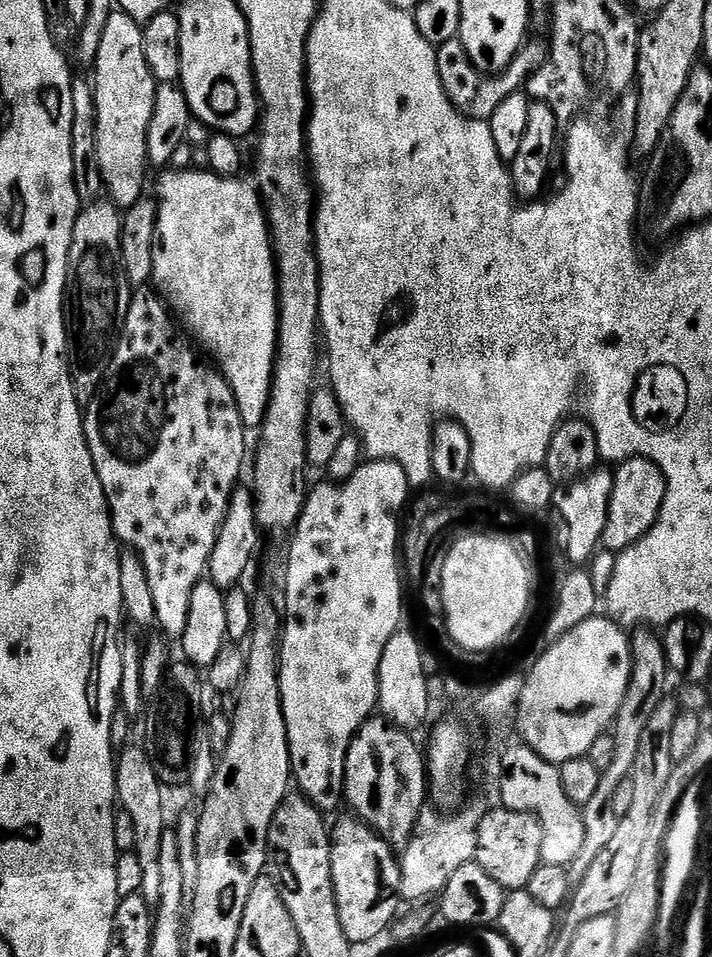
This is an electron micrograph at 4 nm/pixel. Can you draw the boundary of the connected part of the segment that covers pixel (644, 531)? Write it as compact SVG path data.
M635 456L632 460L623 461L614 472L614 490L610 498L610 514L606 518L603 547L608 547L612 554L619 554L649 535L655 529L652 527L660 511L663 508L665 511L667 498L668 480L653 460L647 456Z

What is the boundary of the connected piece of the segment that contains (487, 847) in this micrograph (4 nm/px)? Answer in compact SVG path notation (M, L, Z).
M502 807L492 809L479 823L478 844L474 863L482 866L498 886L508 892L527 889L534 870L538 870L540 859L540 823L531 812L519 812Z

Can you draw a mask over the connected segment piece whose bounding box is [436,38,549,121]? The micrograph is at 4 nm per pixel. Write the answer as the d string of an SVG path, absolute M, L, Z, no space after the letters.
M459 38L439 45L436 48L436 61L438 62L438 76L442 78L442 86L446 90L446 96L459 112L468 120L488 121L510 98L510 94L521 91L527 85L528 80L539 70L541 65L548 60L549 45L540 40L529 39L524 47L518 50L518 54L501 72L489 75L481 68L476 68L474 62L466 54Z

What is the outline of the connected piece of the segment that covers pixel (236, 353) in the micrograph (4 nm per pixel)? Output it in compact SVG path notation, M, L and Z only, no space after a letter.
M168 170L165 172L168 173L161 178L160 185L157 186L156 193L154 193L155 199L158 201L156 206L158 216L156 222L156 245L154 246L154 270L152 271L151 283L154 285L155 291L162 297L164 303L174 313L175 319L182 325L183 331L205 353L208 351L213 356L211 359L214 361L215 367L220 375L226 378L230 390L234 390L234 402L238 402L238 414L242 414L245 429L259 429L263 425L264 416L268 413L268 399L272 396L272 374L276 363L276 342L278 339L276 262L262 197L251 183L249 183L250 185L243 184L243 179L240 178L217 176L211 170Z

